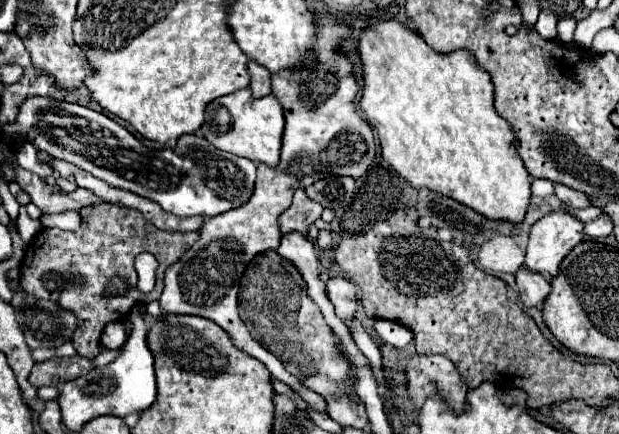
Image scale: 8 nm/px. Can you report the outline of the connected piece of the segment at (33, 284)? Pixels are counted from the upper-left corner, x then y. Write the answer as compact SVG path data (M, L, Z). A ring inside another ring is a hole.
M111 203L83 207L79 215L81 227L77 231L43 229L37 233L21 265L21 287L39 299L51 299L61 307L75 311L75 315L79 317L79 331L75 333L73 345L81 357L95 359L101 351L99 337L105 325L113 321L123 321L129 311L139 303L147 305L159 299L163 291L165 269L181 259L181 255L199 239L199 233L161 231L155 225L147 223L139 211ZM143 251L155 255L155 259L159 261L157 283L151 293L141 293L135 287L137 271L133 267L133 261ZM111 275L123 275L123 279L131 283L129 295L123 295L123 299L101 297L103 287L107 285L107 279L111 279Z

